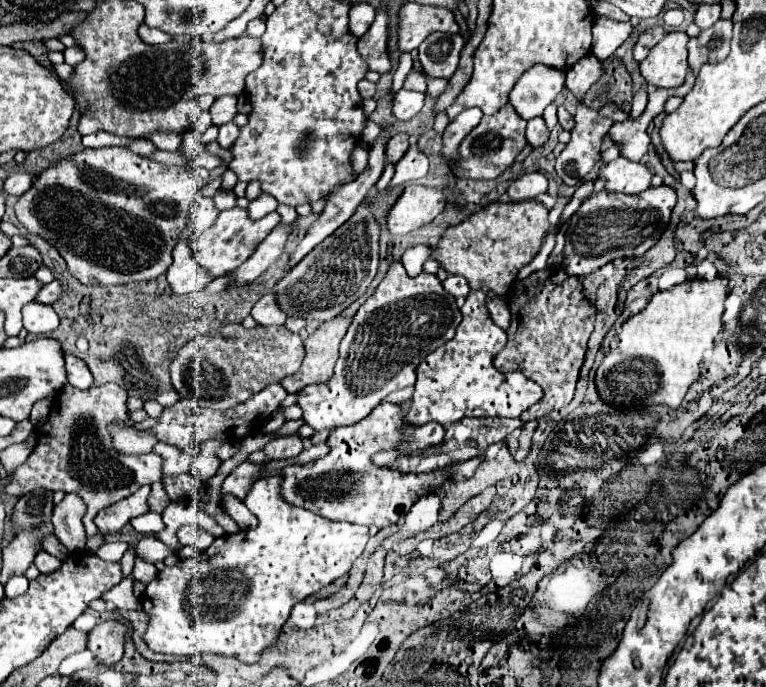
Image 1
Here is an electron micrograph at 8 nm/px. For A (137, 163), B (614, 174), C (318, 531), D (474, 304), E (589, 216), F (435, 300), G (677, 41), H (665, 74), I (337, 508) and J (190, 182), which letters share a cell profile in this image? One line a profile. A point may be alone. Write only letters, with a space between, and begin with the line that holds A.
A J
B
C
D
E
F
G H
I

